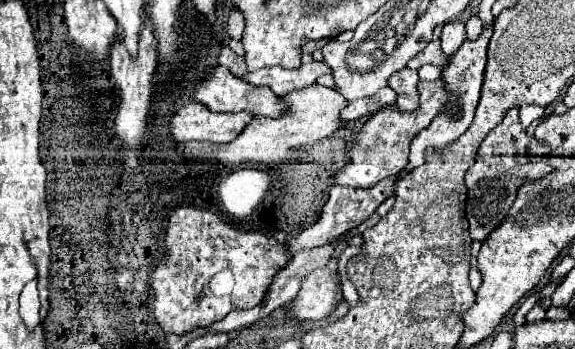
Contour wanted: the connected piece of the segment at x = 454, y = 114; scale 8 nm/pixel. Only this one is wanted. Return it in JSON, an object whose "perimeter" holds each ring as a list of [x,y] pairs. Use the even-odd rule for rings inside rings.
{"perimeter":[[[493,23],[483,25],[483,31],[477,39],[465,39],[461,43],[461,47],[449,55],[447,65],[443,67],[441,73],[441,81],[445,83],[445,87],[449,87],[449,91],[453,91],[453,97],[457,99],[457,103],[449,103],[449,111],[441,111],[441,115],[437,115],[437,119],[433,119],[433,123],[429,123],[429,127],[425,127],[425,131],[419,131],[413,141],[411,141],[411,151],[409,151],[409,163],[405,167],[405,171],[413,171],[419,165],[425,163],[425,149],[427,147],[445,147],[453,141],[459,139],[459,135],[463,131],[467,131],[467,127],[471,125],[473,117],[475,117],[475,107],[479,101],[479,91],[481,91],[481,83],[483,83],[483,73],[485,73],[485,51],[487,51],[487,43],[491,39],[491,29]]]}

